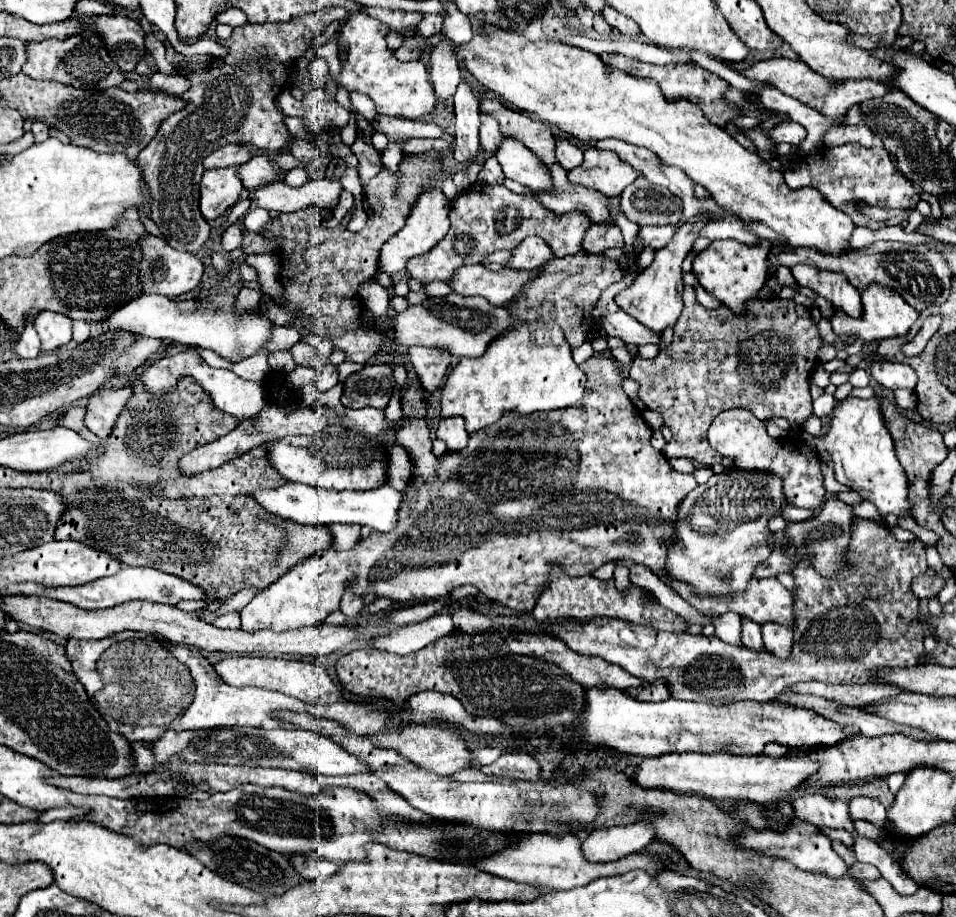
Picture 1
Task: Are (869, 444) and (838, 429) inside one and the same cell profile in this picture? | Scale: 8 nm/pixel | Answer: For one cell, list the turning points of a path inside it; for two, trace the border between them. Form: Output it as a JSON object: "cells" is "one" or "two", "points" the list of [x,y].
{"cells":"one","points":[[854,444]]}

